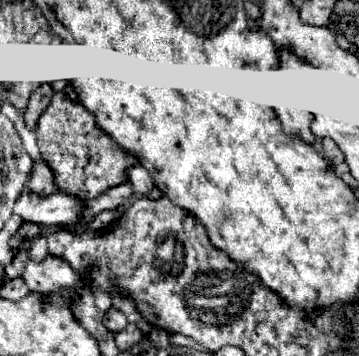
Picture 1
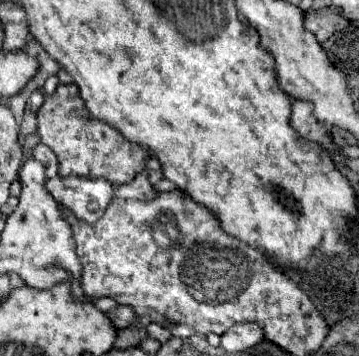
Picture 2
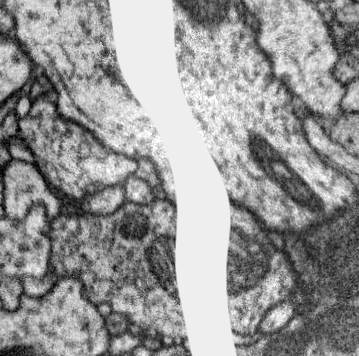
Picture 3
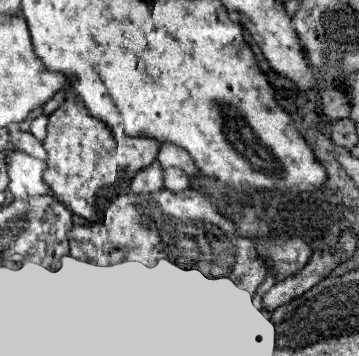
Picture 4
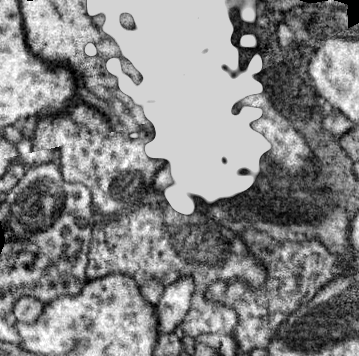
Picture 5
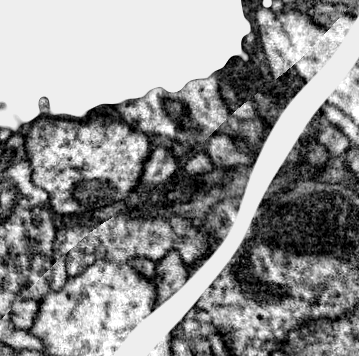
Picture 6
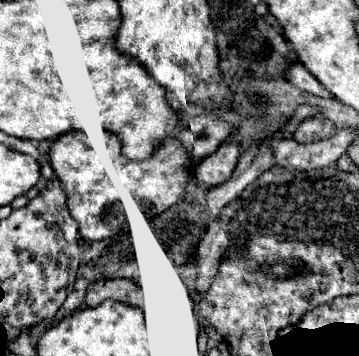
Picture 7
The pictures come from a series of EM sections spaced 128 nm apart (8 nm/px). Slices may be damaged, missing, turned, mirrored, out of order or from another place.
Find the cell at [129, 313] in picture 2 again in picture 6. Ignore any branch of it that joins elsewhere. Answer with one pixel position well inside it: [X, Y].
[172, 273]

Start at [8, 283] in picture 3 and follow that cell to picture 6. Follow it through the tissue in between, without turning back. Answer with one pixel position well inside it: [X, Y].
[23, 313]

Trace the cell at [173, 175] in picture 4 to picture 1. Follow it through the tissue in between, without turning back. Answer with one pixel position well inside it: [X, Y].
[114, 198]

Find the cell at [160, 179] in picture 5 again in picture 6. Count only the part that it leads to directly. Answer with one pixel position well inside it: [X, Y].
[162, 165]

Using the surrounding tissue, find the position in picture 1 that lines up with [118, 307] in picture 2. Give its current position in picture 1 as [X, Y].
[116, 317]

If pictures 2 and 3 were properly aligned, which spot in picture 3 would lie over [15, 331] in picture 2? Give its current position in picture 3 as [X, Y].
[8, 332]

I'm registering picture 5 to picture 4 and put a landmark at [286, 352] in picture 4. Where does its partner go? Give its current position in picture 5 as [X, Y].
[297, 355]

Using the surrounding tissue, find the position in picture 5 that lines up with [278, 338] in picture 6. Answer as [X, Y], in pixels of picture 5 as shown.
[272, 333]

